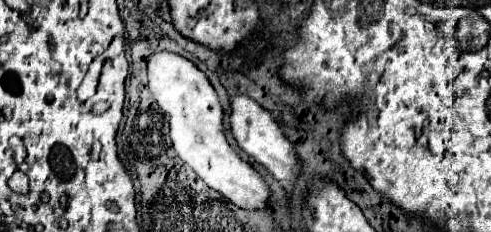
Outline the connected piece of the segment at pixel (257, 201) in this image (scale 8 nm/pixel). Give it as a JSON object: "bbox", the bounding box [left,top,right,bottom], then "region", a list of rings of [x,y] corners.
{"bbox":[149,51,271,211],"region":[[[157,51],[149,59],[149,89],[169,117],[170,138],[177,155],[229,203],[247,209],[263,211],[271,203],[271,187],[261,175],[233,151],[223,131],[223,109],[209,79],[185,57]]]}

